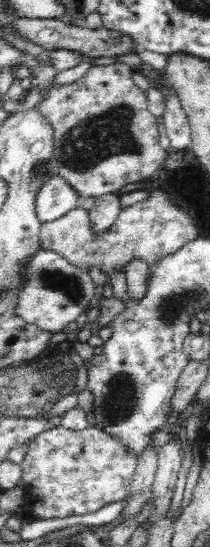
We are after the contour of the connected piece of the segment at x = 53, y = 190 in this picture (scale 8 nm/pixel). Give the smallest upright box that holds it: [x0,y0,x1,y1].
[35,174,79,223]

